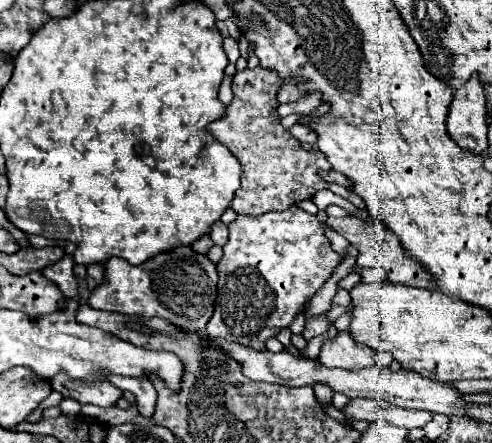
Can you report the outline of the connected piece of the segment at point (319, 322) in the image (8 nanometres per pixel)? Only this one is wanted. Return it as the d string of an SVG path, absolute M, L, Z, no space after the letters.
M320 315L320 317L314 317L314 319L308 319L306 321L306 329L304 329L304 339L312 339L312 337L316 337L316 335L322 335L322 333L326 333L326 329L328 329L328 323L326 323L326 317L324 315Z

